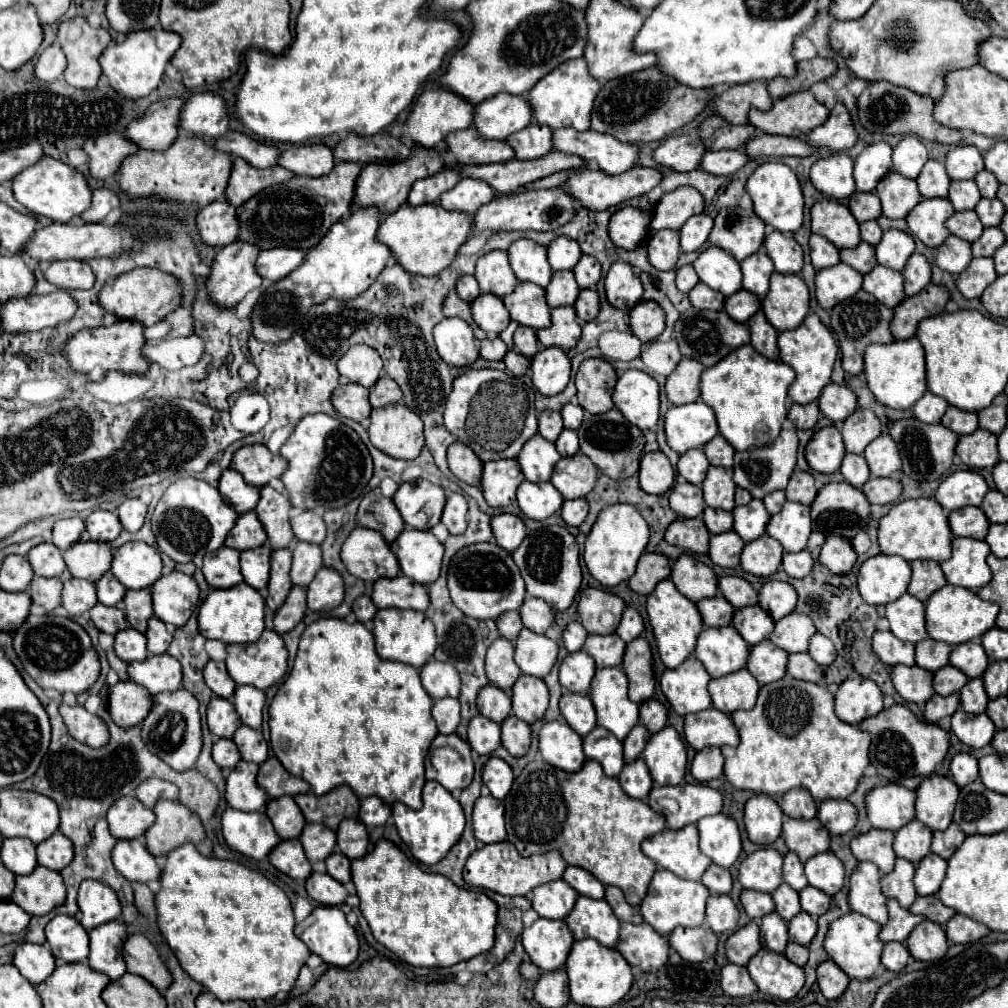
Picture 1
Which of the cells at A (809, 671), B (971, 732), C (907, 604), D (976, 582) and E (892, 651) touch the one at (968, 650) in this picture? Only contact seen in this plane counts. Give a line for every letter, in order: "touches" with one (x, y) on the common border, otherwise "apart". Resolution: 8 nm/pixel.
A: apart
B: apart
C: apart
D: apart
E: apart

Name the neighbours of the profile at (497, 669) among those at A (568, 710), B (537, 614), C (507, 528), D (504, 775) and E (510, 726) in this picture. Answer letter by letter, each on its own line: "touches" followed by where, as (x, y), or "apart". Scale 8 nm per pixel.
A: apart
B: apart
C: apart
D: apart
E: apart

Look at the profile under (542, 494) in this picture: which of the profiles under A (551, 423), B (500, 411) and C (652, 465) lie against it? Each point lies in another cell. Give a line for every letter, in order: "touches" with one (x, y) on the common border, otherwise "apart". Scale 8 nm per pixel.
A: apart
B: apart
C: apart

